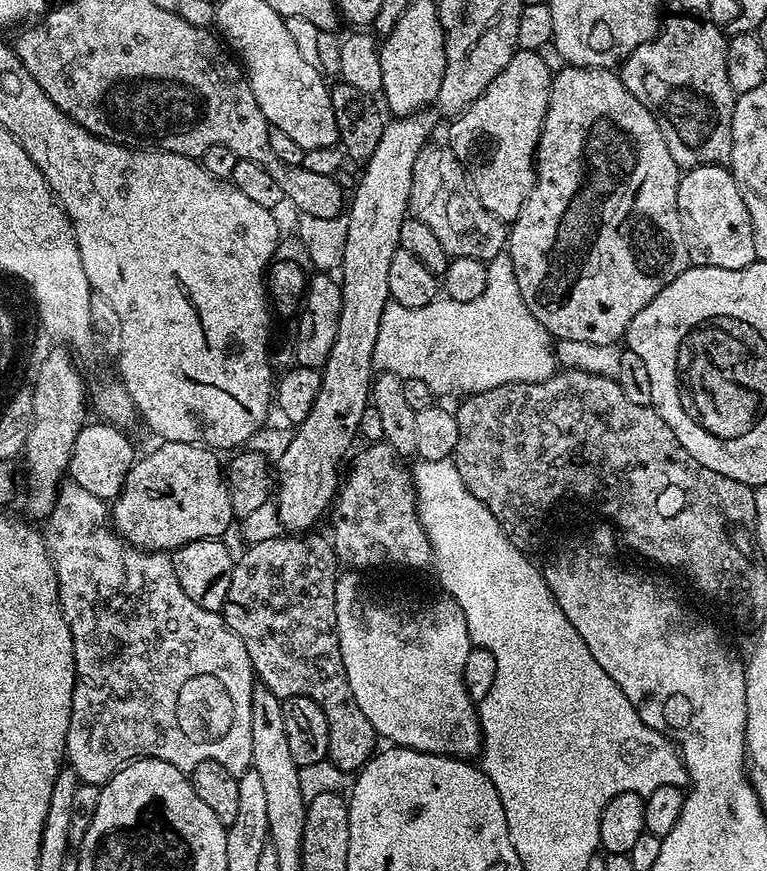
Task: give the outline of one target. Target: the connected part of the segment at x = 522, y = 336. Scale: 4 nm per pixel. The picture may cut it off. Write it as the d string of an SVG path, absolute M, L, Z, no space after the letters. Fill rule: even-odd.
M501 254L487 261L487 265L486 290L482 290L482 294L478 298L474 298L474 302L454 302L447 298L438 298L426 306L418 306L417 308L407 308L401 304L388 303L386 310L382 310L382 318L378 326L378 342L374 342L373 365L380 372L389 372L399 376L403 381L410 378L419 378L422 382L426 382L426 386L430 386L430 390L437 397L456 396L455 398L460 398L465 394L485 392L491 388L496 388L499 384L537 384L540 380L548 380L551 376L555 376L558 371L558 365L554 337L545 330L542 322L538 322L538 318L534 318L534 314L530 314L526 302L522 302L522 290L518 290L518 278L514 278L512 260L507 254Z

